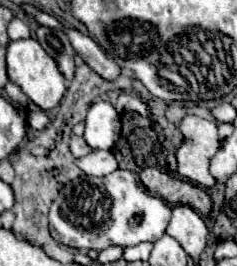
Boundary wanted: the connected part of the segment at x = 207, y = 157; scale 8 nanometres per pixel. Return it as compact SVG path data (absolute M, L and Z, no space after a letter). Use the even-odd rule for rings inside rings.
M185 116L179 128L185 136L185 142L177 150L179 176L201 188L215 186L215 178L209 172L209 164L215 152L219 150L217 124L197 116Z

